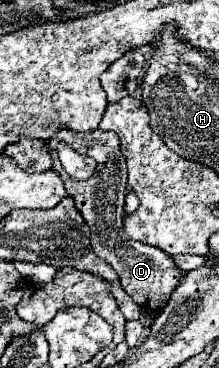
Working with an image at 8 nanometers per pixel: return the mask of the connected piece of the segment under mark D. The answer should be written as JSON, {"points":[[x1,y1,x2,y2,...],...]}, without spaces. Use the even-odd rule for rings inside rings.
{"points":[[99,129,89,135,57,131,57,139,49,141,49,149,55,159,53,171,57,171,59,177,63,179,67,193,75,199,75,207,81,211,83,219,91,229,91,247,95,255,101,257,107,265,111,265,111,269,119,275,121,287,139,307,143,307,147,313,157,313,169,301,169,295,173,293,173,289,177,287,177,283,183,279,185,273,175,267,173,259,165,251,127,239,127,233,123,229,127,165,125,165,125,157,121,153,117,135,113,135,111,131,99,131],[61,141,71,145,73,149,85,149,85,153,89,153,97,161,97,169,87,181,75,183,75,179,69,177,67,171,61,167,61,161,57,159,57,145]]}

